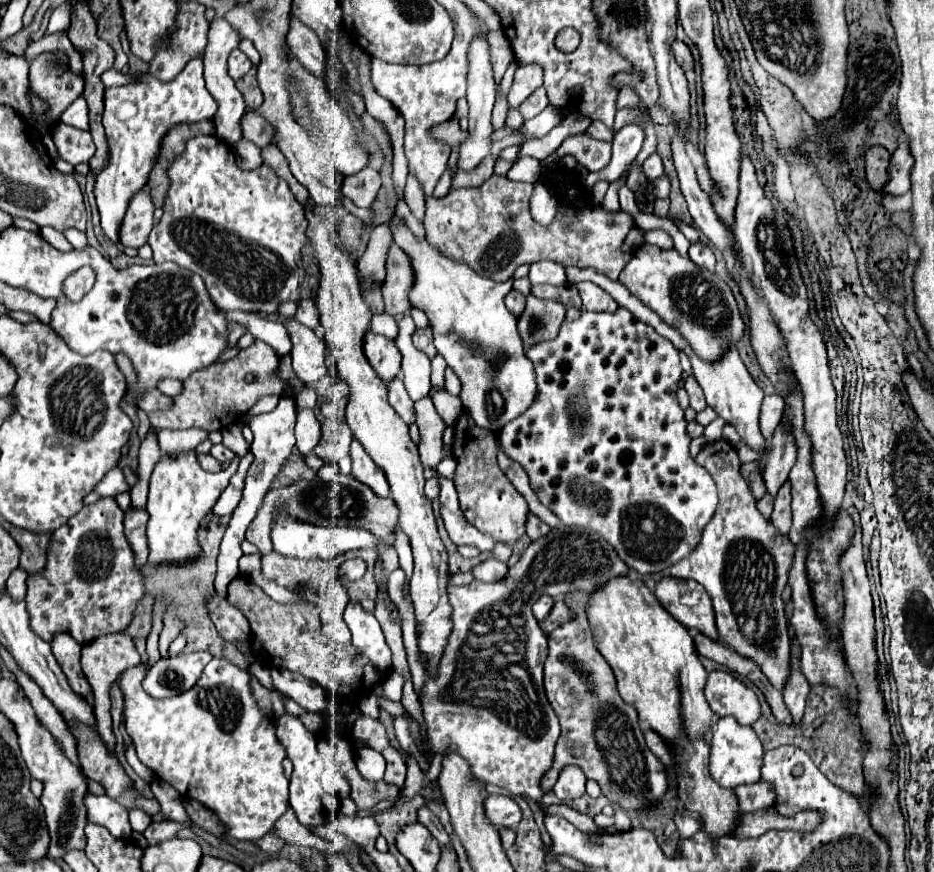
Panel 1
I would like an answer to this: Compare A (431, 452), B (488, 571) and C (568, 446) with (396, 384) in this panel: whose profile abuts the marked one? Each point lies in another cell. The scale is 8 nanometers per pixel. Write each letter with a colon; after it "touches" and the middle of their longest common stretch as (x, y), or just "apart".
A: touches (415, 412)
B: apart
C: apart

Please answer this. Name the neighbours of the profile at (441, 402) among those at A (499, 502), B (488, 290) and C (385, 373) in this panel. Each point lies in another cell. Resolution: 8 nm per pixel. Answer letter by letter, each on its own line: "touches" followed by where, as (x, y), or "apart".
A: touches (457, 419)
B: touches (461, 403)
C: apart

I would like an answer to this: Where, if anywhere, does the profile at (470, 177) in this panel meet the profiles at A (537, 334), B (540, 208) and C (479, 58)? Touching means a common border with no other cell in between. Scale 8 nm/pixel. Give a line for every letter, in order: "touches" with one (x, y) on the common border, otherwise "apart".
A: apart
B: apart
C: touches (476, 166)

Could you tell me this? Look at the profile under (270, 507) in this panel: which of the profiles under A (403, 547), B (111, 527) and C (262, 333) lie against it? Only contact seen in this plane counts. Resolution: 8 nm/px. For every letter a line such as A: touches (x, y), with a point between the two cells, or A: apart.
A: touches (393, 533)
B: apart
C: apart

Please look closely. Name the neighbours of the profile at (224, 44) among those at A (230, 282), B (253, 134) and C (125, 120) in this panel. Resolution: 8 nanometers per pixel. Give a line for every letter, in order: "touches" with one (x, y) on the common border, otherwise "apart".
A: touches (222, 140)
B: touches (240, 124)
C: touches (207, 87)

